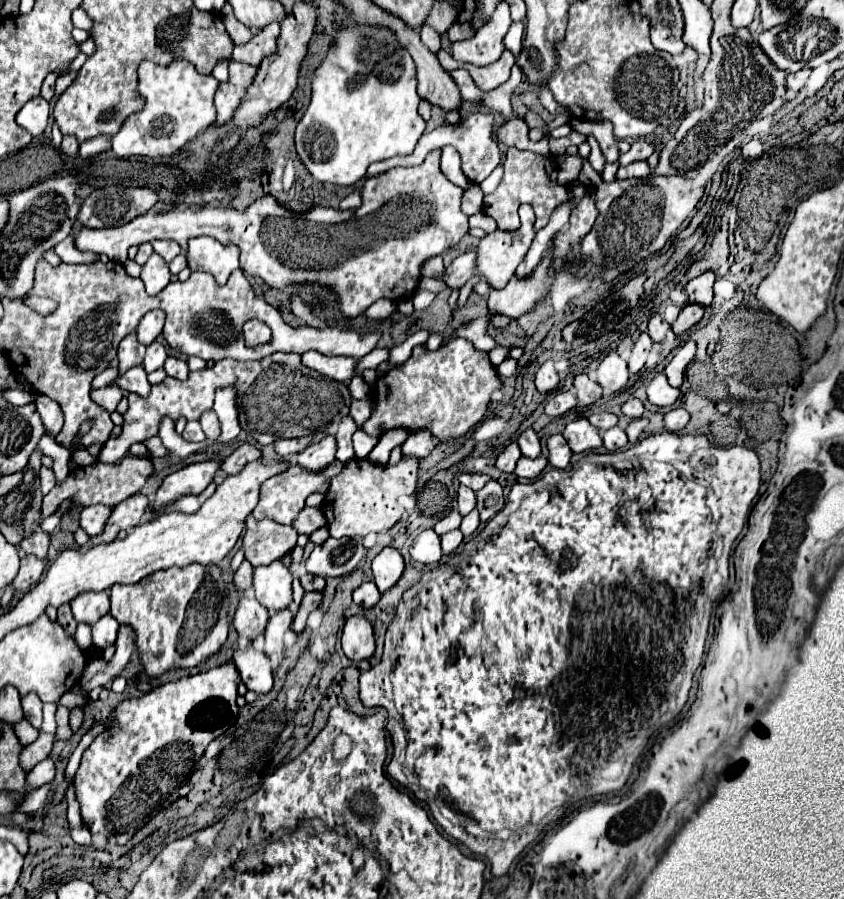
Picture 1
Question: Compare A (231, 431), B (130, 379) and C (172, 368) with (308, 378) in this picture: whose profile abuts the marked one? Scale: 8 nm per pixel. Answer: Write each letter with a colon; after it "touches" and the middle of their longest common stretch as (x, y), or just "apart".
A: touches (236, 401)
B: touches (142, 395)
C: touches (177, 377)

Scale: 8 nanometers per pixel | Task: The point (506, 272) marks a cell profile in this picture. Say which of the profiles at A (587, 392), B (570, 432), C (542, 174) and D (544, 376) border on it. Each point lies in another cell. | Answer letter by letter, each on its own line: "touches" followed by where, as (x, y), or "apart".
A: apart
B: apart
C: touches (518, 218)
D: apart

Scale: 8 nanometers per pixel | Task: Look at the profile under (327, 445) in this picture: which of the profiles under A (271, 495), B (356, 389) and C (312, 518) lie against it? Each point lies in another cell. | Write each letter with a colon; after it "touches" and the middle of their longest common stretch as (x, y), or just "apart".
A: touches (312, 468)
B: apart
C: apart

